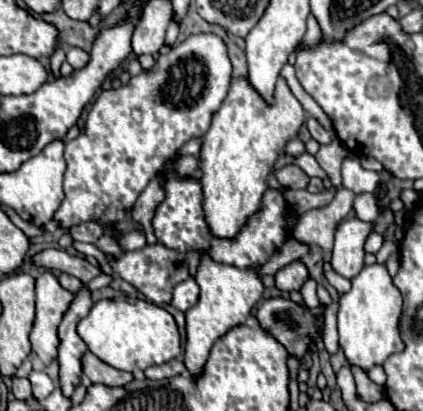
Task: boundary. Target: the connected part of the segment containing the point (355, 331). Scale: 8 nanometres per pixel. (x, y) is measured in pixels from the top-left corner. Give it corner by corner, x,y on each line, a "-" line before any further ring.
378,262
372,264
372,266
364,266
350,282
352,282
352,288
350,288
350,292
340,296
340,308
338,308
340,348
346,354
348,362
360,366
362,370
370,370
376,364
384,364
384,358
388,358
390,354
404,350
404,344
402,344
400,332
398,332
398,320
400,320
400,314
402,314
402,294
394,286
386,266
378,264

